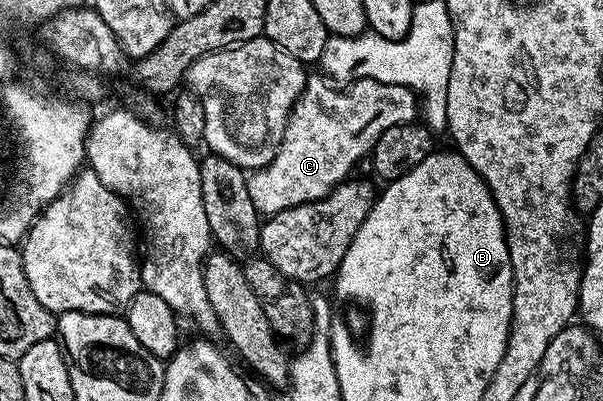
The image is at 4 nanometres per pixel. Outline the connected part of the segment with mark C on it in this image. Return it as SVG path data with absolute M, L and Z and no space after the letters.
M310 76L306 80L305 89L293 104L293 110L285 124L283 139L273 153L271 163L248 174L251 203L255 203L258 214L272 215L279 211L287 211L291 207L299 207L308 201L323 199L352 174L349 172L364 157L366 160L372 154L379 135L383 135L387 127L407 125L418 120L419 97L408 85L392 85L358 77L350 80L346 89L336 89L333 86L336 84L330 83L324 76L316 76Z

